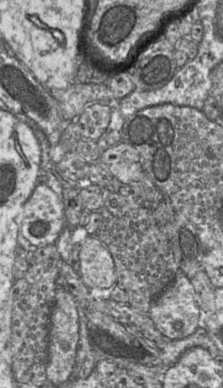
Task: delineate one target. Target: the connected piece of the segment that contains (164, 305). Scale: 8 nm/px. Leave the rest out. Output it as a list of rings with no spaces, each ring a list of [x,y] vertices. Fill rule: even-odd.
[[[182,273],[156,297],[148,315],[163,336],[170,340],[188,337],[203,326],[194,287],[189,277]]]

